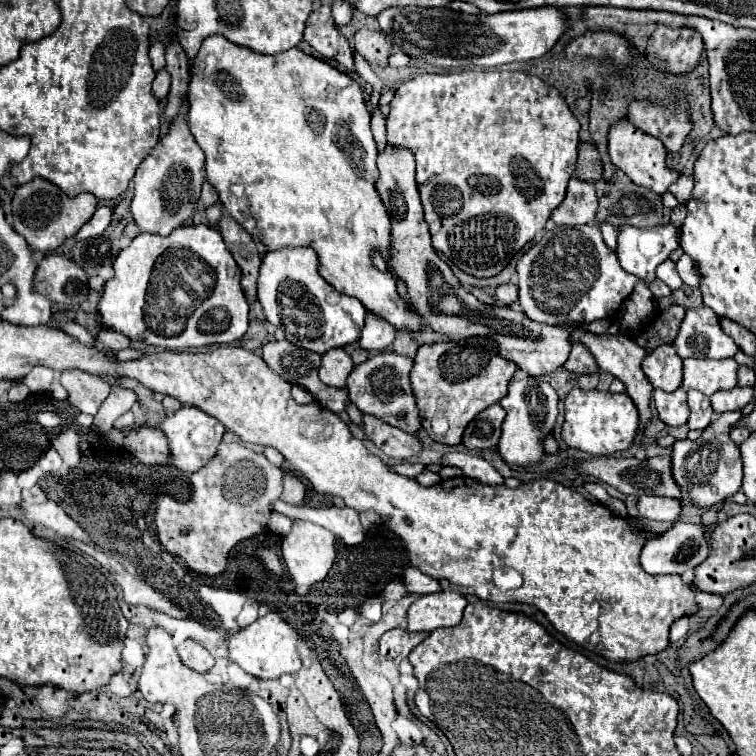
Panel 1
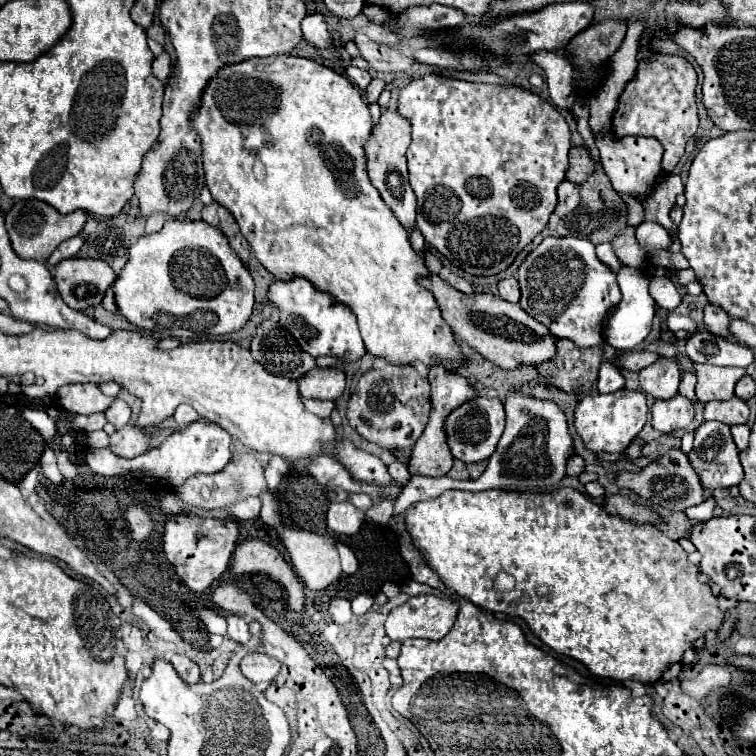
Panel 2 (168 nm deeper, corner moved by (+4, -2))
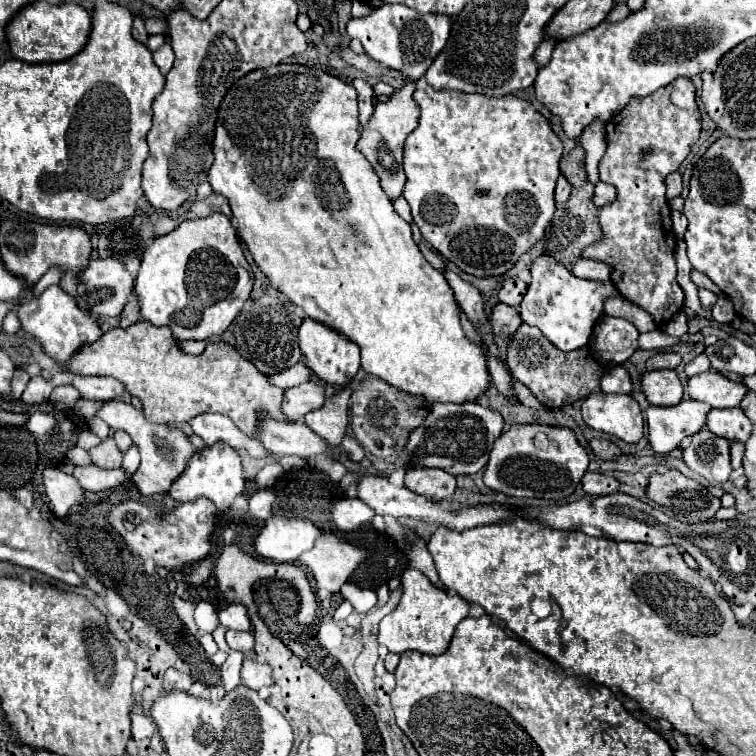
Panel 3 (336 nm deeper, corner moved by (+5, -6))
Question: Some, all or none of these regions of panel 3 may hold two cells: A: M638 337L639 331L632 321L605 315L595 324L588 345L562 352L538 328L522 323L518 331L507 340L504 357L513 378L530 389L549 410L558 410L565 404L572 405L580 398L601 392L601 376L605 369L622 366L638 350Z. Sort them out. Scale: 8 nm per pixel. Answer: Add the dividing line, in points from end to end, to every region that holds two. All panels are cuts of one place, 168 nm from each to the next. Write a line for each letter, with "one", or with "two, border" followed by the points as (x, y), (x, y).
A: two, border (587, 345), (586, 347), (591, 354), (606, 367)

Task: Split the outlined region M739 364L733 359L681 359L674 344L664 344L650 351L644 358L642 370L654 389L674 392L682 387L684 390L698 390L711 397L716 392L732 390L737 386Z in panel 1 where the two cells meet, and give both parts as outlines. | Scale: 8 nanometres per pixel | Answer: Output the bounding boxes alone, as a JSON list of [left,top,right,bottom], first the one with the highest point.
[[642,344,683,392],[683,358,739,397]]

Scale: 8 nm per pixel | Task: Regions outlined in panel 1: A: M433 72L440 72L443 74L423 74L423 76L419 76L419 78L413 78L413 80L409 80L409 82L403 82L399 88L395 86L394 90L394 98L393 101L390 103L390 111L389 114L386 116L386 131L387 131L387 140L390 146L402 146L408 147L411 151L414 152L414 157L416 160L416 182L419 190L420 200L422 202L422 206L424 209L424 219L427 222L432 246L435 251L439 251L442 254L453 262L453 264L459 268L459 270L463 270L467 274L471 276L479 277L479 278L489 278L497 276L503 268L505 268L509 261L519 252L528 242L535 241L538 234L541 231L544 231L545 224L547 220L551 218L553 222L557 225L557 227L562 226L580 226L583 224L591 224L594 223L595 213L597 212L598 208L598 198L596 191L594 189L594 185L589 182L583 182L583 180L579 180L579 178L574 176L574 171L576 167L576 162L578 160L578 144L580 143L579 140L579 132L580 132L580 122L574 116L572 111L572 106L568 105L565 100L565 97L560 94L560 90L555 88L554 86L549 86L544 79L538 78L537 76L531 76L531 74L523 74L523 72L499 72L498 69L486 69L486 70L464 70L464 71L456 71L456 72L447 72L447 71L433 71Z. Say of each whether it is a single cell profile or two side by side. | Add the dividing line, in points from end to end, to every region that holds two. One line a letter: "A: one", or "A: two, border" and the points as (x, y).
A: two, border (573, 174), (566, 185), (564, 197), (552, 210), (550, 217)

